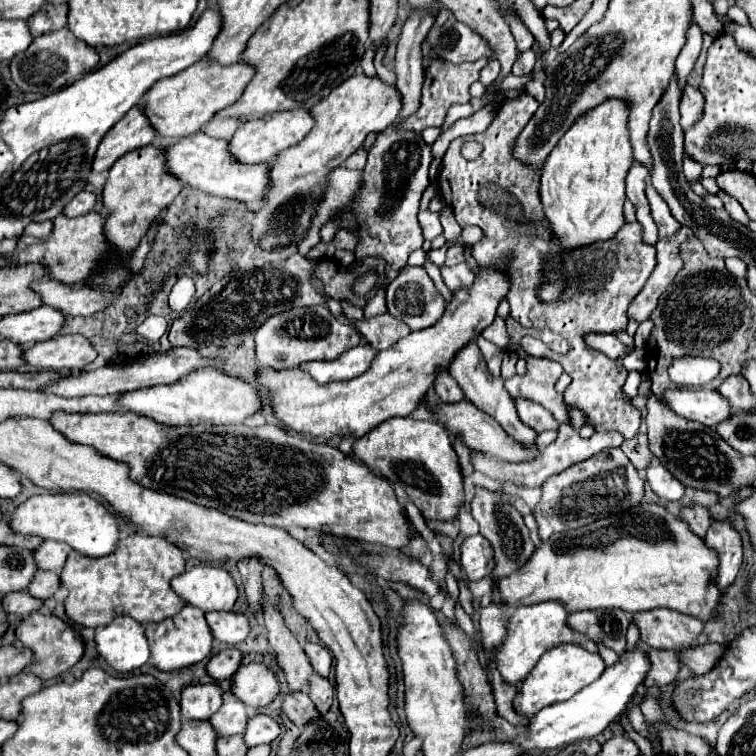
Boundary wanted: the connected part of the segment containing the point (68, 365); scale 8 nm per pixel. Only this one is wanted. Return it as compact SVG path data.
M78 334L54 336L52 340L26 346L22 358L28 366L38 370L82 370L96 358L92 344Z

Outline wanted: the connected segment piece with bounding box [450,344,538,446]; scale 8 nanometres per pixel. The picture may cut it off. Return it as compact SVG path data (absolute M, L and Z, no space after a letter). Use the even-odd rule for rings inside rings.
M472 344L470 348L464 348L456 358L454 358L454 364L450 366L450 374L456 378L456 382L460 384L462 392L464 392L464 398L470 400L476 408L480 408L482 412L490 414L500 426L502 430L512 436L518 444L522 446L536 446L536 436L538 432L534 432L532 428L528 428L526 424L522 424L518 420L518 414L516 414L516 406L514 406L514 400L510 398L510 394L506 392L504 388L504 380L502 378L494 378L488 368L486 368L486 362L480 354L480 350L476 344Z

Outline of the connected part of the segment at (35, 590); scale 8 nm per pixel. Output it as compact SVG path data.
M38 570L36 576L34 576L34 580L30 582L28 592L30 592L32 596L36 596L36 598L46 600L46 598L50 598L58 588L60 588L60 576L58 576L56 572L52 572L52 570Z

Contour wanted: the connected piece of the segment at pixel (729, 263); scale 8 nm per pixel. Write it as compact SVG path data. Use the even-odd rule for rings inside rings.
M727 258L725 265L727 270L736 278L743 278L746 274L747 266L740 258Z

